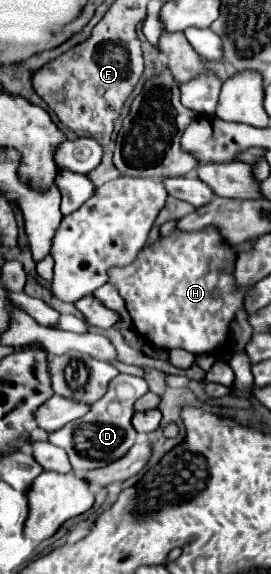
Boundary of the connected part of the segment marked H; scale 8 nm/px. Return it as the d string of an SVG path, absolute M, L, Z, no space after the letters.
M208 225L200 231L174 229L166 237L158 237L152 245L140 249L136 259L126 267L110 267L108 283L118 289L126 301L126 309L138 323L138 333L158 349L184 349L194 355L212 355L230 347L230 325L238 311L244 311L244 299L254 287L238 287L234 277L236 251L224 241L218 227Z

